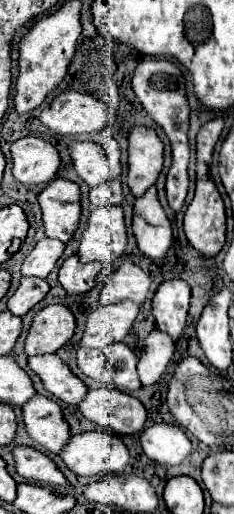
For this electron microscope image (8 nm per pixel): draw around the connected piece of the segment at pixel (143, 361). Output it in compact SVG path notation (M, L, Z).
M154 329L144 339L144 349L138 359L138 377L142 381L142 387L156 385L162 379L168 363L172 361L174 351L176 347L172 337L160 333L158 329Z

